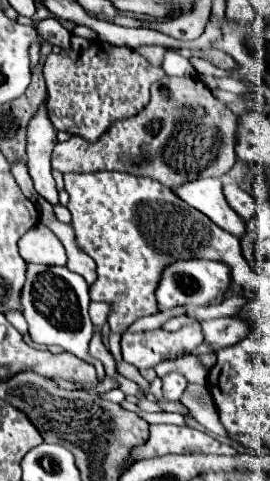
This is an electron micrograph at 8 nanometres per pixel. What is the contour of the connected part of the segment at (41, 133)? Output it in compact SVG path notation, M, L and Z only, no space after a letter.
M46 101L36 109L34 117L30 119L26 127L26 161L28 171L34 181L34 187L38 195L42 195L48 203L58 203L58 191L52 177L50 167L50 153L56 145L56 129L50 123L50 117L46 113Z

